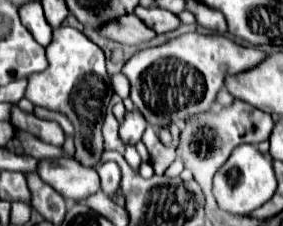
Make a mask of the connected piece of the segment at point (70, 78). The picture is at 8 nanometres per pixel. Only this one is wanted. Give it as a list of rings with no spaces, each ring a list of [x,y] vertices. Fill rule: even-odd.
[[[61,25],[53,31],[53,43],[47,47],[49,67],[43,73],[31,75],[25,97],[39,107],[65,113],[75,125],[75,155],[81,165],[93,167],[103,153],[101,123],[105,119],[105,105],[111,101],[113,89],[105,69],[105,53],[81,31]]]

